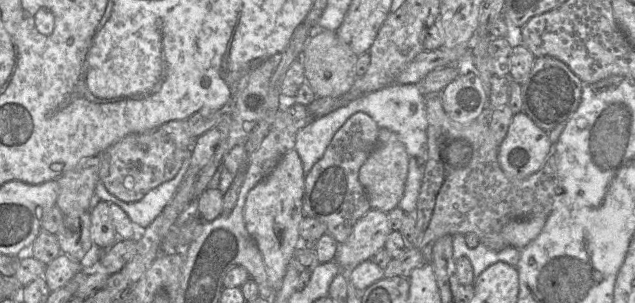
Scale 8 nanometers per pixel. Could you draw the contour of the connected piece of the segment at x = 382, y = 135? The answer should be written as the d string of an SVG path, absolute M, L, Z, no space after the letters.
M380 128L376 146L359 170L359 182L364 188L371 209L388 213L398 207L403 197L408 174L409 155L398 136L386 128Z

